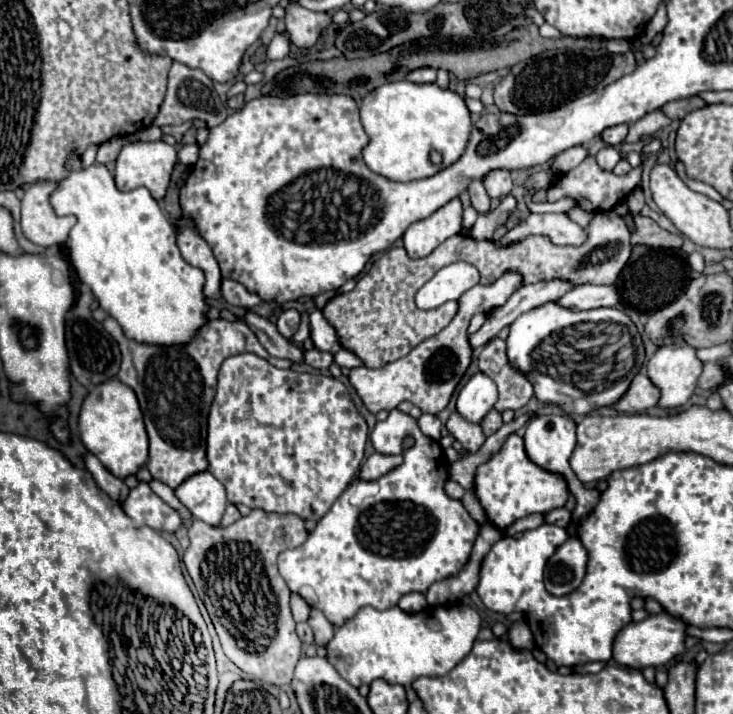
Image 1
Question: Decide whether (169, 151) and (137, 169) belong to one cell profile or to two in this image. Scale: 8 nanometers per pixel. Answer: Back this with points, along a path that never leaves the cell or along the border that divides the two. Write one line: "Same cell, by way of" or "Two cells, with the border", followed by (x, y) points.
Same cell, by way of (152, 154)

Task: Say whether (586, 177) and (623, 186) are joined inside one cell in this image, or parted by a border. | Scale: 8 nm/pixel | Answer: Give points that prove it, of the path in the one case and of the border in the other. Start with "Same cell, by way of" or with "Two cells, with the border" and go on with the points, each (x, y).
Same cell, by way of (589, 173)

